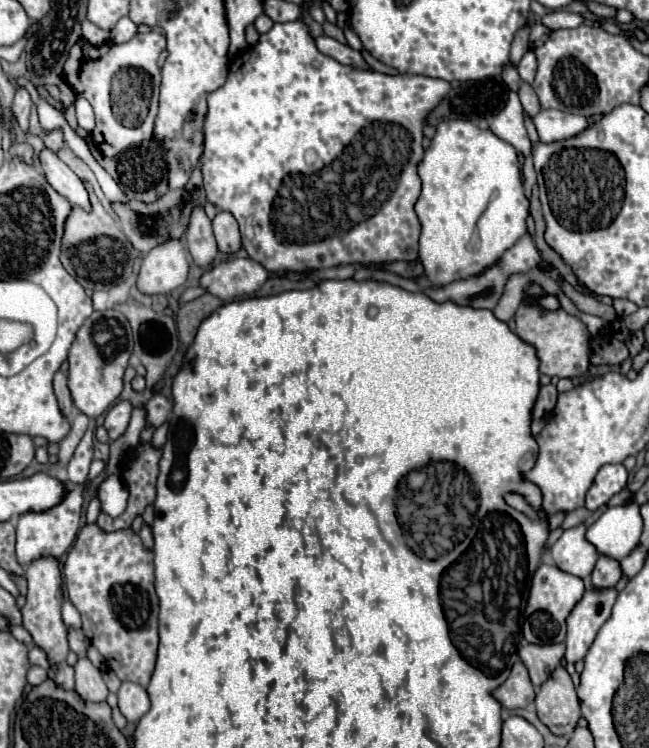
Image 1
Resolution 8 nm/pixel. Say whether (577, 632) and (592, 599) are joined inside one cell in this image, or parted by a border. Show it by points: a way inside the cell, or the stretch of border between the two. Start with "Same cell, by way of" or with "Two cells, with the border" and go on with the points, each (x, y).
Same cell, by way of (575, 622)

